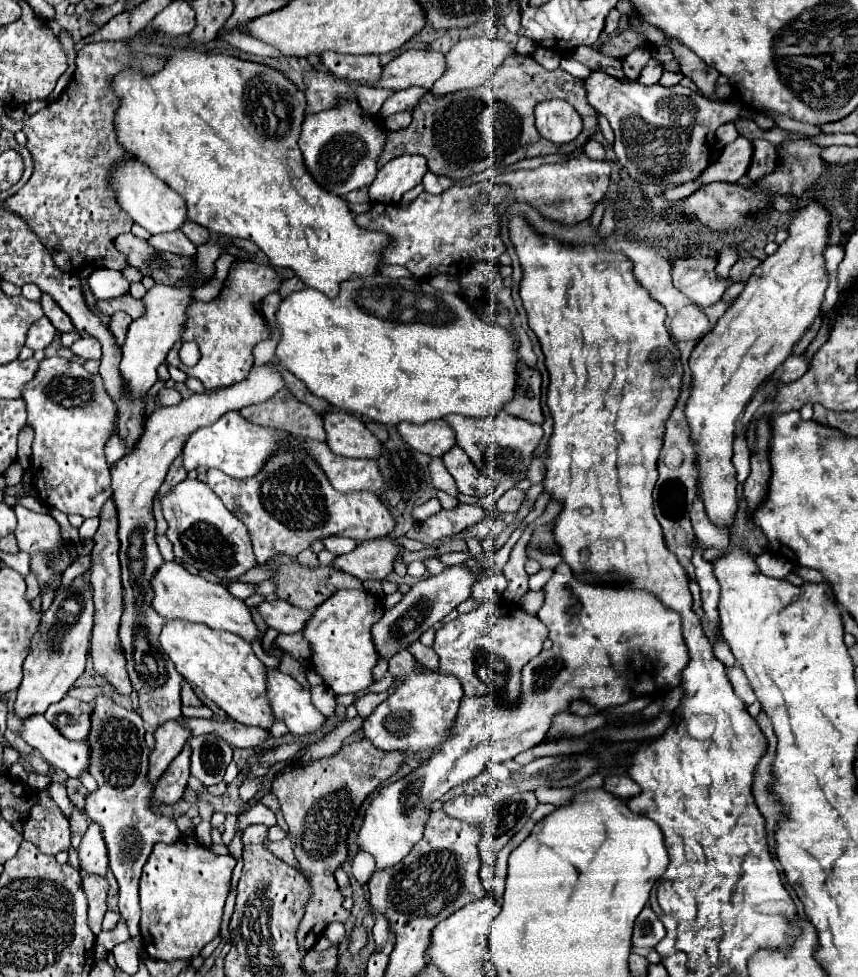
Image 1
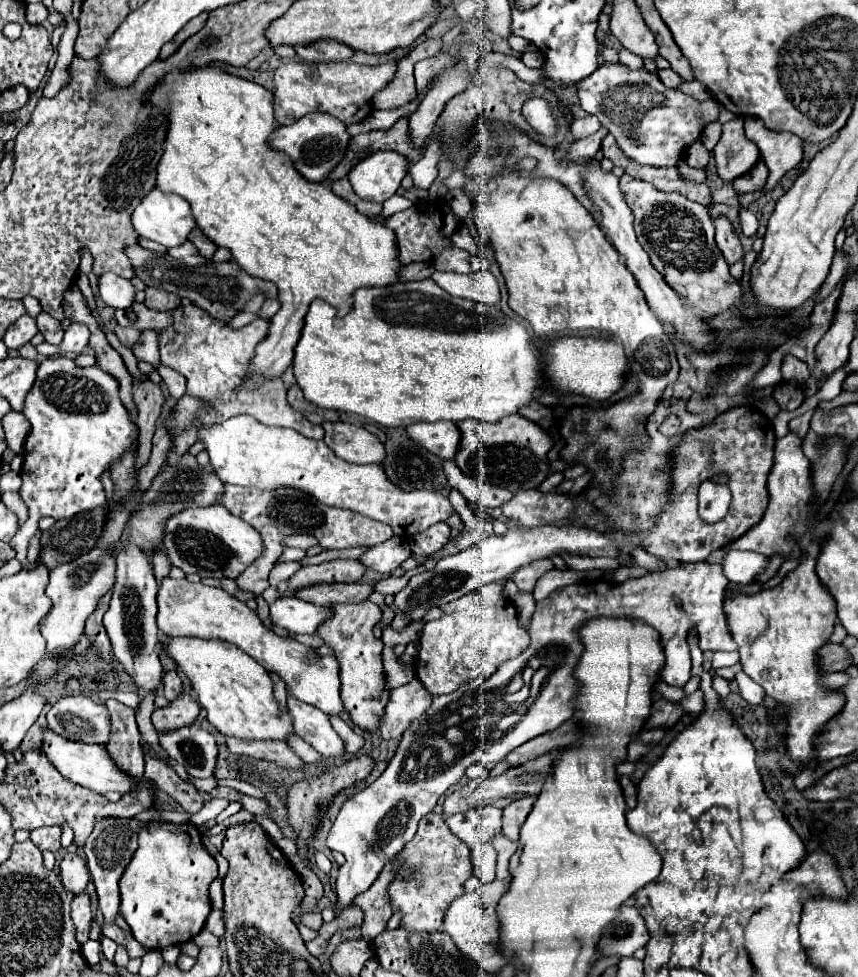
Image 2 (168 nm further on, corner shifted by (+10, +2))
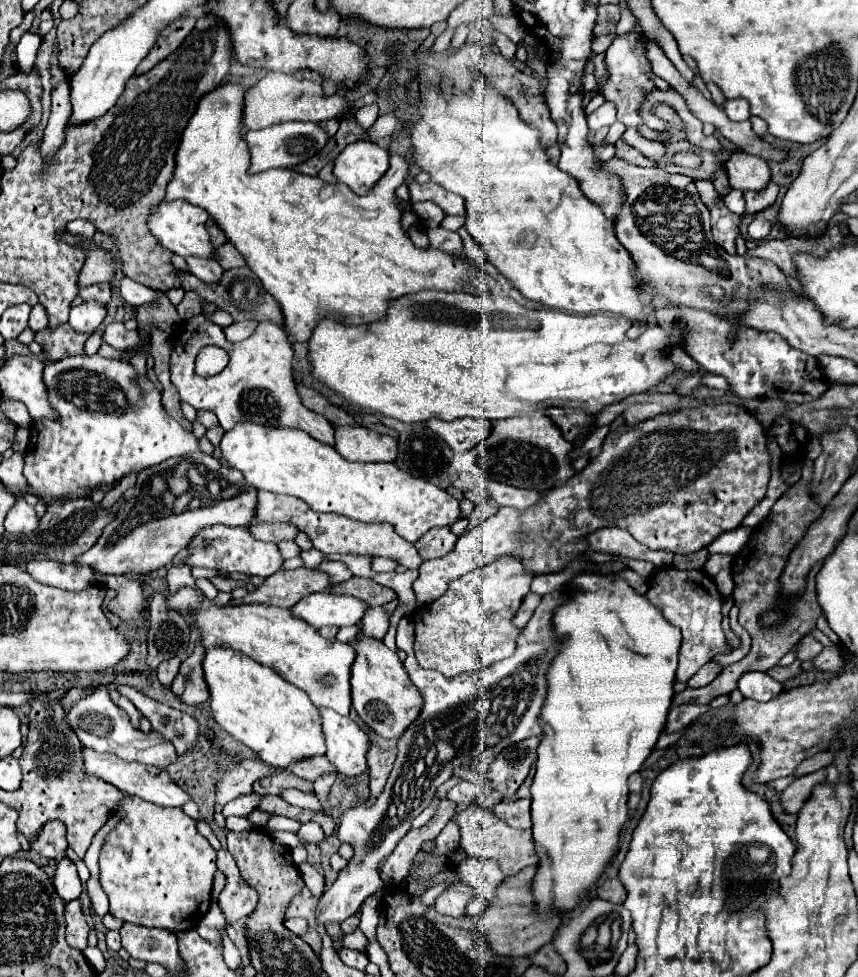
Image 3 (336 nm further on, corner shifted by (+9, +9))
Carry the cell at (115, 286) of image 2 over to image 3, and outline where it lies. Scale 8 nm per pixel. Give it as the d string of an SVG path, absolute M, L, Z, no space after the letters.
M123 278L119 294L125 302L129 302L131 306L143 306L143 304L157 304L157 292L153 288L147 288L131 278Z

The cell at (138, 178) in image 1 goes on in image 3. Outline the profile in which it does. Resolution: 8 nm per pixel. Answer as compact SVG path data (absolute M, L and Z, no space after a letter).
M175 200L175 202L161 202L157 204L155 212L149 218L149 228L159 242L169 248L171 252L187 258L187 256L197 256L197 258L213 258L217 260L217 250L211 244L209 232L205 228L209 214L193 204L187 204L185 200Z

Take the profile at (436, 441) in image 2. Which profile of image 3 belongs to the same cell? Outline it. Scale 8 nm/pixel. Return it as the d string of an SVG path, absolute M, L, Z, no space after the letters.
M433 418L427 426L439 434L455 452L471 450L481 444L491 434L491 420L475 420L475 418L457 418L453 422L445 422Z

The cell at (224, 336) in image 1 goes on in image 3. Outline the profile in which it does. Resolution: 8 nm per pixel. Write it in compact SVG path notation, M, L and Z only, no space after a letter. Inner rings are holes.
M195 316L173 336L171 354L171 382L181 394L181 400L191 404L195 410L211 410L217 414L221 428L227 432L239 422L255 422L271 428L297 428L307 432L311 438L335 446L335 428L325 416L303 406L297 394L297 382L291 370L293 348L289 336L281 326L273 322L263 322L255 332L239 344L231 344L223 336L223 328L207 322L203 316ZM207 344L219 346L229 354L229 364L223 372L211 378L201 378L195 374L195 356Z

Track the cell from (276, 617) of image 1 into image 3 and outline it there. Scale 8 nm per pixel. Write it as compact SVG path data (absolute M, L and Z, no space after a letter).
M311 594L305 596L299 604L295 604L293 614L315 628L323 626L353 626L359 624L367 612L367 604L353 596L343 594Z

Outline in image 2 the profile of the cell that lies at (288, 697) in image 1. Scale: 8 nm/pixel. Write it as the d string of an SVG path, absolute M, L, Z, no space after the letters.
M288 695L288 713L292 717L296 735L310 743L318 753L326 757L344 753L344 741L332 729L326 713L294 699L294 695Z

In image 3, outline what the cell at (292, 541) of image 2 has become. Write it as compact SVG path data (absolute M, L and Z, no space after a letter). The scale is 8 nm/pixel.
M251 524L251 536L257 536L261 542L281 542L293 540L297 536L297 528L291 524Z

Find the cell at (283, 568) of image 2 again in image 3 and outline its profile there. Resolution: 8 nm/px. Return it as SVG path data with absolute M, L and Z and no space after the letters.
M311 548L309 552L301 552L301 558L305 562L305 568L313 568L313 566L323 562L323 554L319 550L315 550L315 548Z

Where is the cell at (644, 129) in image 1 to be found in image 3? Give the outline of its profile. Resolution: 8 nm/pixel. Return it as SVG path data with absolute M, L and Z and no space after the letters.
M637 26L631 28L623 36L617 34L613 44L605 52L609 78L605 82L597 84L597 92L601 92L605 96L605 100L609 100L609 102L613 102L617 106L617 120L621 120L625 126L633 126L633 128L643 124L643 120L639 116L639 104L645 100L645 94L655 88L653 80L649 78L651 64L647 64L643 44L645 44L645 40L641 36L641 30L637 30Z

